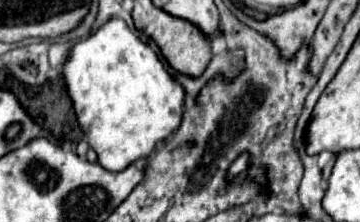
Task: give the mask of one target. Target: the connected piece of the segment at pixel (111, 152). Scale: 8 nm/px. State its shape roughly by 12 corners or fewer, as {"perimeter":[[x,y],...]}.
{"perimeter":[[113,17],[63,77],[107,171],[179,129],[183,87]]}

